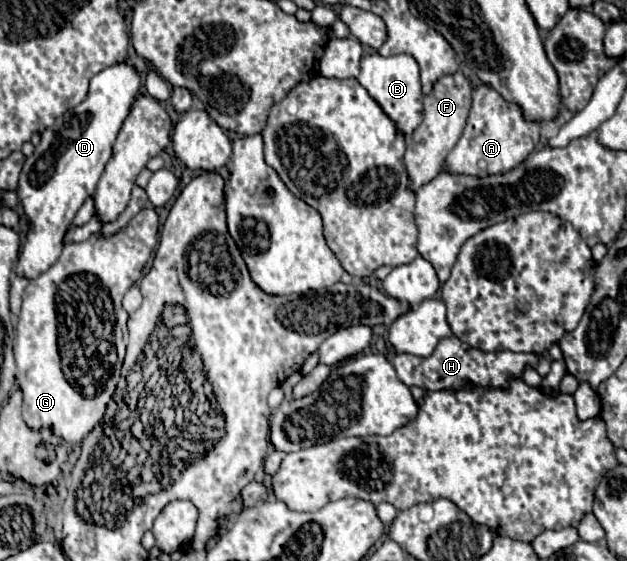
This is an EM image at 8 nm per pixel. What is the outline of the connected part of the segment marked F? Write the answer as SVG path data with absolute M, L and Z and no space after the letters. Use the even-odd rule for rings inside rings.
M455 71L447 77L439 77L439 81L435 81L433 85L433 91L425 95L423 121L407 139L407 151L405 151L405 167L409 173L409 187L413 191L417 191L423 183L431 181L443 169L447 153L455 147L455 143L463 133L463 125L471 109L471 91L473 91L471 81L463 75L463 71Z

